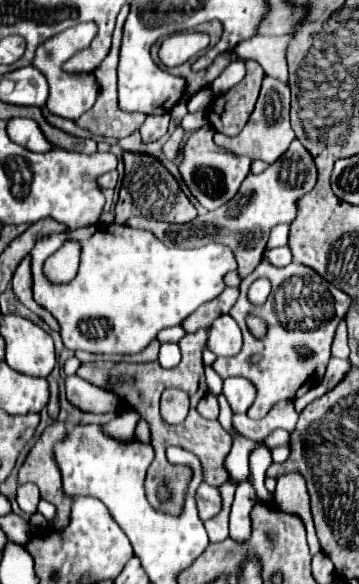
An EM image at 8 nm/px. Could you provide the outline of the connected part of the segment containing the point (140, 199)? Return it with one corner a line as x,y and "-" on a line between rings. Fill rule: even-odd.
123,151
123,163
125,163
125,177
115,207
115,223
119,225
127,223
127,219
133,215
153,217
157,221
167,221
167,223
189,223
197,217
197,209
183,193
177,179
153,155

